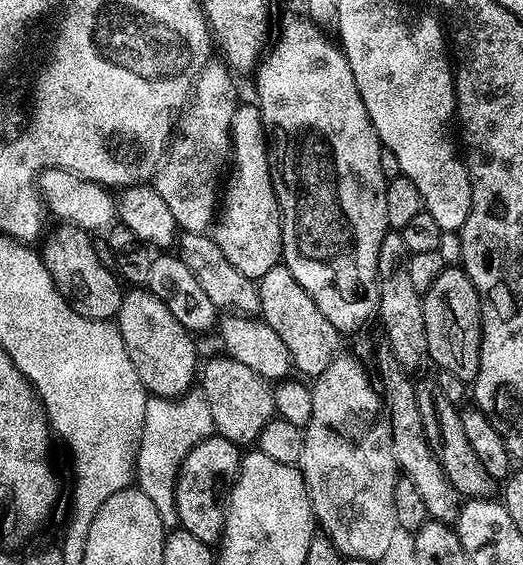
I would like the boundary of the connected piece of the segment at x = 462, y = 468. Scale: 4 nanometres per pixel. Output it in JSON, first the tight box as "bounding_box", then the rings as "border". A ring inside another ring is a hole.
{"bounding_box":[416,381,495,499],"border":[[[436,381],[416,383],[417,400],[419,402],[419,416],[423,416],[423,432],[435,460],[439,462],[447,480],[451,480],[453,487],[461,493],[462,499],[488,498],[494,492],[495,479],[487,476],[487,468],[475,456],[467,435],[463,432],[461,414],[458,407],[448,402],[441,393]]]}

